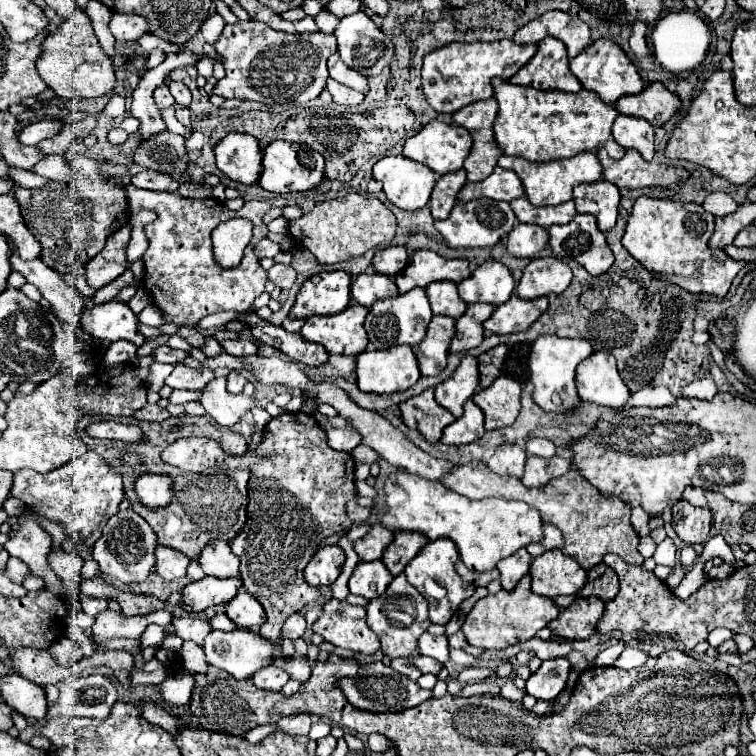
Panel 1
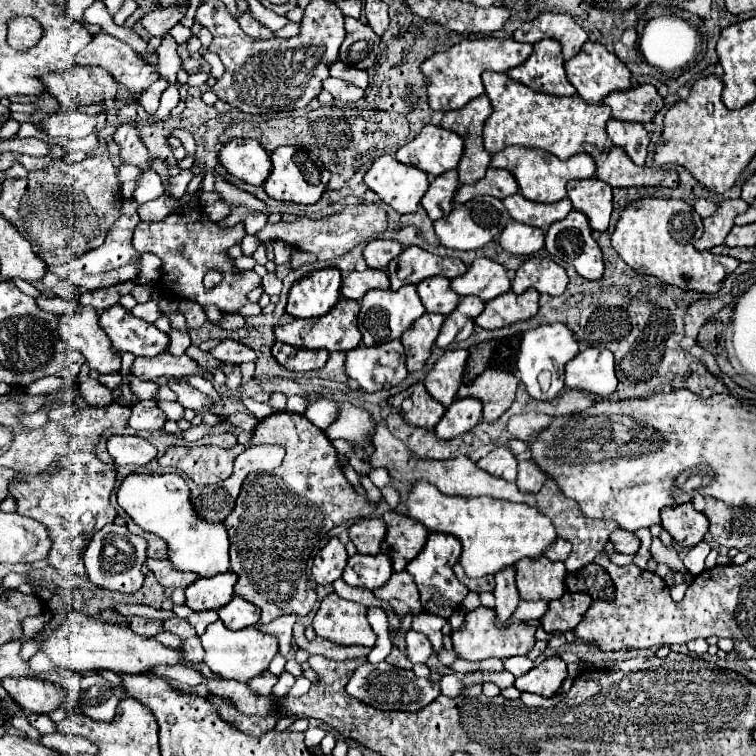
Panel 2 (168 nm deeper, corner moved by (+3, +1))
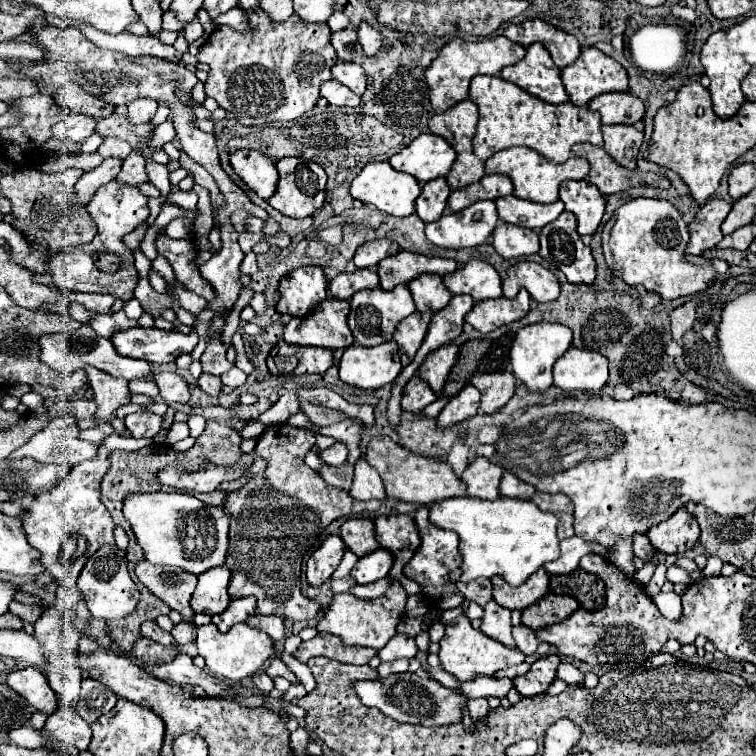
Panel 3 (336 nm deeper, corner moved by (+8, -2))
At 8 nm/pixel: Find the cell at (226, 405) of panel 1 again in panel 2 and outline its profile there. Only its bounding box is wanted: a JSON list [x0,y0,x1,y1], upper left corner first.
[167,379,209,411]

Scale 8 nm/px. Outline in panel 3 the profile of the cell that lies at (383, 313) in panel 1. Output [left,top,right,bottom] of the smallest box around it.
[348,286,416,346]

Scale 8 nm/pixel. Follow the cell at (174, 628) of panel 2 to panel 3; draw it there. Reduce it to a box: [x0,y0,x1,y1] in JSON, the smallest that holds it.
[140,622,174,646]

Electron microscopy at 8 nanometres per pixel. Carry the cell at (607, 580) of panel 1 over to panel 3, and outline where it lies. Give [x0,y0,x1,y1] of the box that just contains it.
[550,568,606,610]

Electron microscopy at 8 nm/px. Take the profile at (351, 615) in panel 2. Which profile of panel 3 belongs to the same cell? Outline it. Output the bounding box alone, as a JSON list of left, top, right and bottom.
[318,580,406,650]

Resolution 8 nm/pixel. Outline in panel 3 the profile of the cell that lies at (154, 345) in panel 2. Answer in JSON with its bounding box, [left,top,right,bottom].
[112,328,198,362]

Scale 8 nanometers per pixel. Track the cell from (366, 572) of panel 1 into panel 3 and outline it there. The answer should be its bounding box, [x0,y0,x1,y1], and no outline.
[350,548,392,584]

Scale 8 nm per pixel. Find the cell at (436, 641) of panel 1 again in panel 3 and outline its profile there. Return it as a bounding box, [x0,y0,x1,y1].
[378,634,418,662]

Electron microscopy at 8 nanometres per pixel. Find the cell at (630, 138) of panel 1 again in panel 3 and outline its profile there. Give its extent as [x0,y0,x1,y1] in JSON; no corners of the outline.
[602,126,642,168]

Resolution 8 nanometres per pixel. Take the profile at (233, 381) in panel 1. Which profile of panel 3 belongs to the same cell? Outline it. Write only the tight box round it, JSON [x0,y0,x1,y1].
[222,366,246,388]

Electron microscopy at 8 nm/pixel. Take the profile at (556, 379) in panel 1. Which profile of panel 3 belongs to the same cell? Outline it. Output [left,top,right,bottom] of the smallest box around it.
[510,322,572,392]

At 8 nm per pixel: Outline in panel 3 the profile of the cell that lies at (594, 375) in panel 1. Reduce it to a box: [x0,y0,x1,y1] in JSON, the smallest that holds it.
[554,348,608,392]

